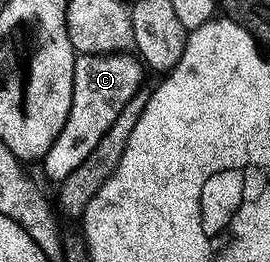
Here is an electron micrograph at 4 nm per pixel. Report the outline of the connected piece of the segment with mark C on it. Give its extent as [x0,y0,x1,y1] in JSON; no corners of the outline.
[41,53,145,181]

